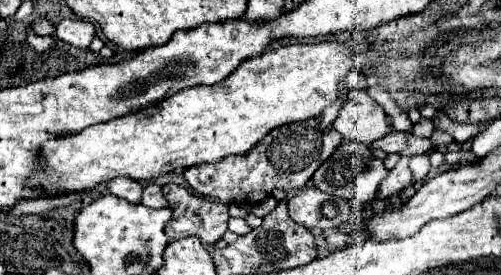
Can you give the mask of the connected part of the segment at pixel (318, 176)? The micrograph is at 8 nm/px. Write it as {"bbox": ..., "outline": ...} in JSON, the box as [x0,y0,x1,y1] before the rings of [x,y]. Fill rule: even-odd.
{"bbox":[313,142,389,202],"outline":[[[343,142],[329,160],[325,160],[319,170],[313,174],[313,184],[329,192],[333,196],[341,196],[347,200],[357,200],[357,202],[371,202],[375,200],[375,194],[379,192],[379,184],[387,178],[389,170],[385,168],[381,158],[375,158],[371,150],[359,142]]]}

